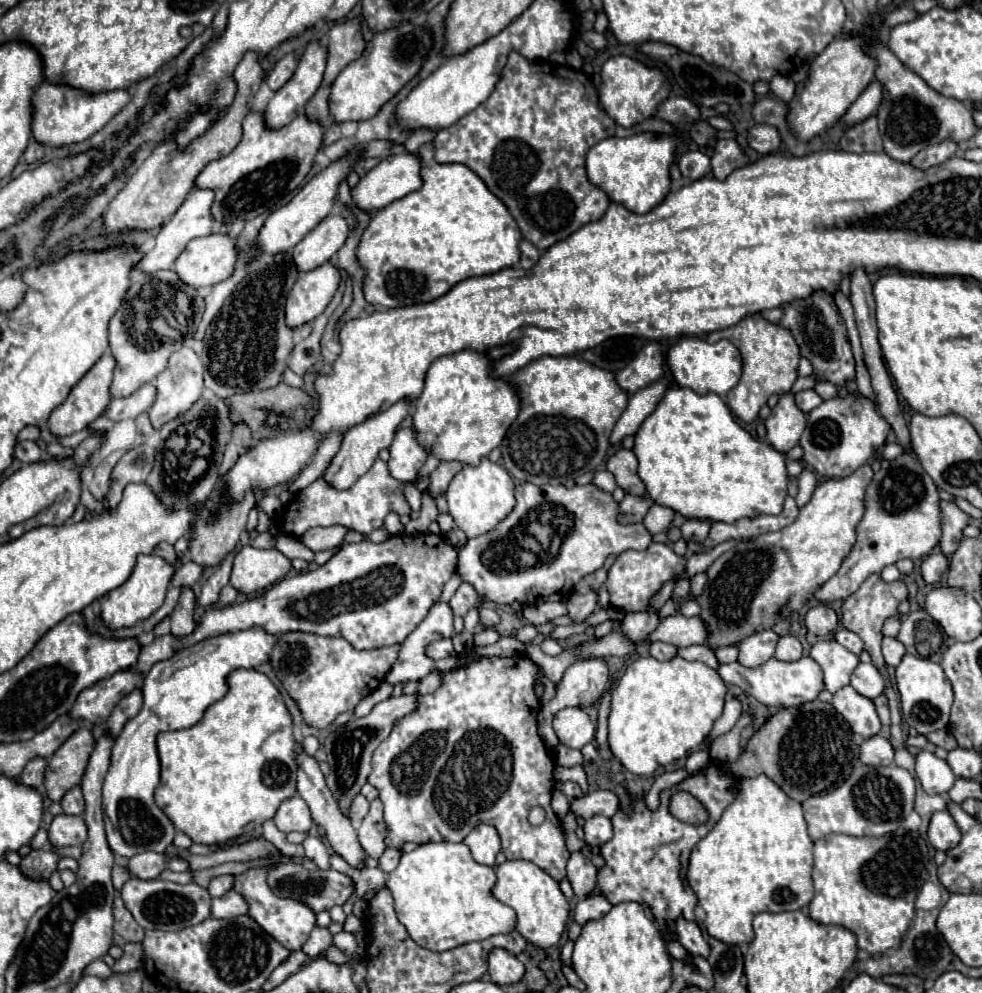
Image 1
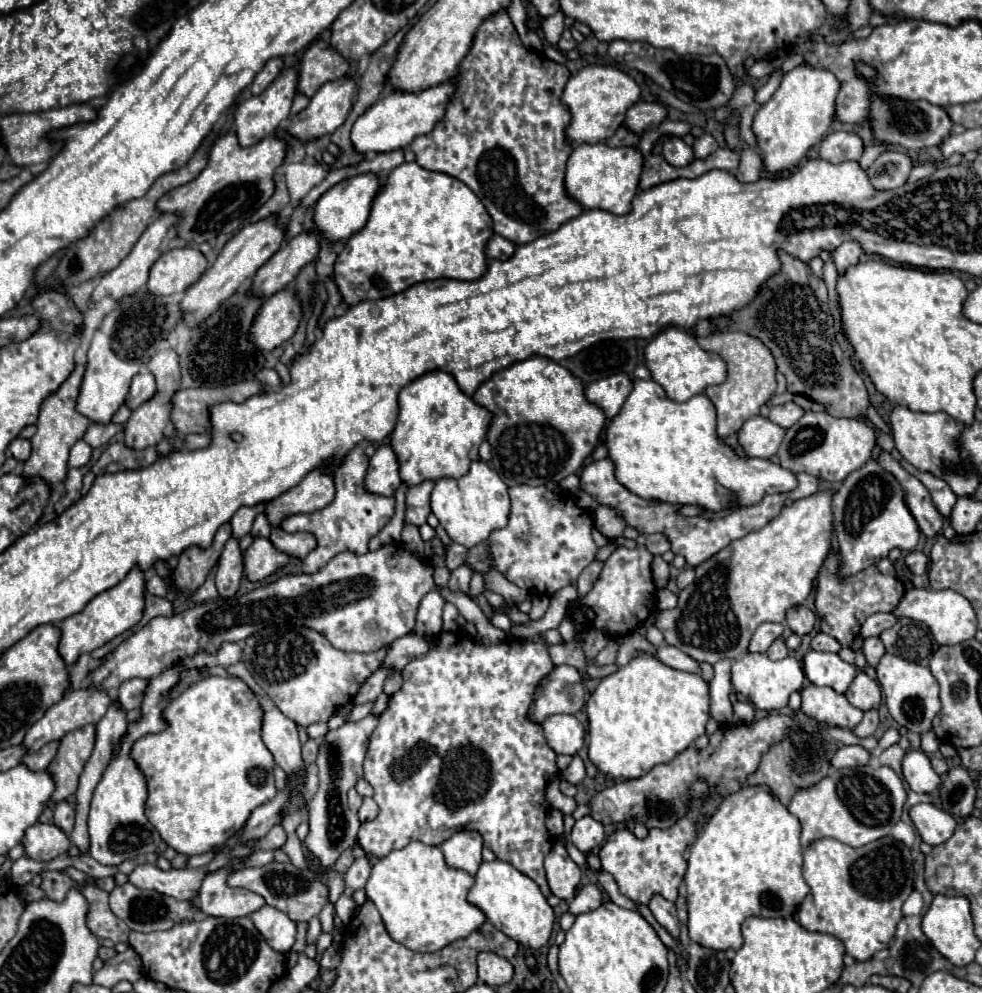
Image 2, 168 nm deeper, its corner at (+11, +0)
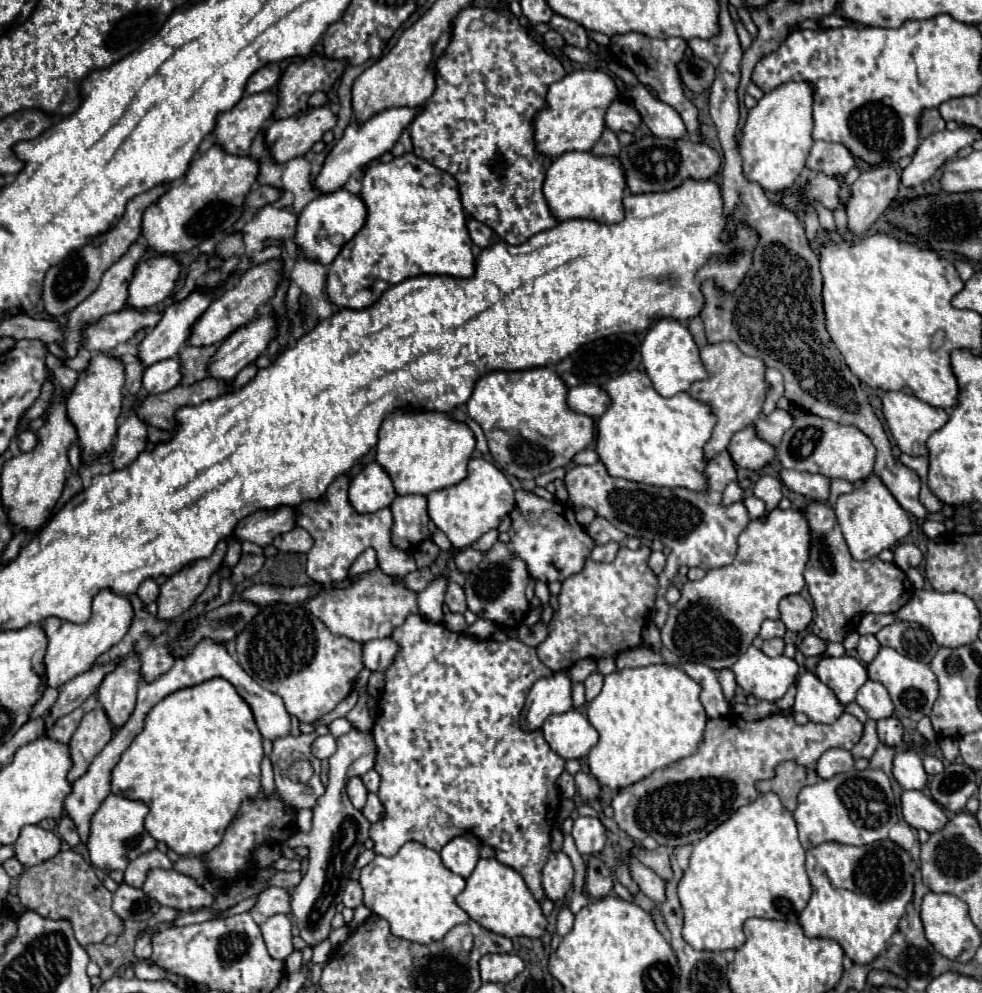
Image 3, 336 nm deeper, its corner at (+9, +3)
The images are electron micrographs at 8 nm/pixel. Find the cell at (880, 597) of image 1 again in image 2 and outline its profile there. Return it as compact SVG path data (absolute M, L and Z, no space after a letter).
M830 554L820 570L818 588L816 588L816 610L822 616L822 632L834 636L842 646L852 648L854 640L860 636L864 620L870 614L892 612L896 608L896 604L904 596L904 584L890 574L880 574L876 566L858 572L852 580L836 582L836 564L838 556Z

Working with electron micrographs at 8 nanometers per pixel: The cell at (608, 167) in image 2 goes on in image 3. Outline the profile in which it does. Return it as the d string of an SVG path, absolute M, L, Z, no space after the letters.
M570 151L556 157L546 171L544 197L548 201L552 217L560 221L568 219L594 219L604 225L614 225L622 221L624 207L622 197L626 189L626 179L616 157L594 157L592 153Z

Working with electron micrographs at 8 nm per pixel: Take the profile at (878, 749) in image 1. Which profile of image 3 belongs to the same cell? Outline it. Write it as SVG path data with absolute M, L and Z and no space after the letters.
M828 749L820 761L816 763L816 773L822 779L830 779L832 775L838 773L846 773L854 767L854 759L850 755L850 751L846 749Z

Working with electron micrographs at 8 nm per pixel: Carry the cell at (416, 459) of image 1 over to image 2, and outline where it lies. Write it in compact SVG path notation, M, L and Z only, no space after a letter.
M382 444L370 458L370 468L364 484L370 492L382 496L392 496L402 484L400 464L396 464L396 456L392 456L392 448L388 448L388 444Z

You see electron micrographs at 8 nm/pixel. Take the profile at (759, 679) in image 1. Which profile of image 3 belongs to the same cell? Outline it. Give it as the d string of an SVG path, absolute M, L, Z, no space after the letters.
M750 645L750 649L732 665L732 673L746 695L776 701L796 681L798 665L784 655L768 657L758 647Z

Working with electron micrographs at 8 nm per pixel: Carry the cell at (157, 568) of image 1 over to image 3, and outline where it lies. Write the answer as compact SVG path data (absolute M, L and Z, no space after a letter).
M100 591L92 603L92 617L86 623L74 625L70 621L48 617L42 621L42 629L48 639L48 649L44 655L44 671L46 671L46 687L62 687L76 675L88 671L92 663L106 653L112 645L116 645L128 631L132 621L132 605L128 597L118 597L112 591Z

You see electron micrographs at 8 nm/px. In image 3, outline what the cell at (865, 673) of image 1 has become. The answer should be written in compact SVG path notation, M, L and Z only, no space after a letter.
M866 681L864 687L856 695L856 703L866 711L866 715L874 721L886 719L894 715L894 705L890 701L890 695L882 683Z

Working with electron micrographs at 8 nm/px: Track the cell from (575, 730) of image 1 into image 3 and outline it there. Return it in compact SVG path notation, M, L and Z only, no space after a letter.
M576 709L550 715L542 725L542 735L564 759L580 759L598 743L598 731L590 725L586 715Z

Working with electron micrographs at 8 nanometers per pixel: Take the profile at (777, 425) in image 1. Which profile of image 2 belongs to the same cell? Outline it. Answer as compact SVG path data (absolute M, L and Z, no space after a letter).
M754 416L746 420L740 428L738 442L744 446L744 452L748 456L772 458L784 440L784 432L786 430L774 424L772 420L764 416Z

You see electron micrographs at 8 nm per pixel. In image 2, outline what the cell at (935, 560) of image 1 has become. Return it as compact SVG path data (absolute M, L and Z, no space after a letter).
M910 552L910 554L906 556L906 566L908 566L908 570L910 570L912 574L920 576L920 574L924 574L926 568L928 568L928 556L926 556L924 552Z

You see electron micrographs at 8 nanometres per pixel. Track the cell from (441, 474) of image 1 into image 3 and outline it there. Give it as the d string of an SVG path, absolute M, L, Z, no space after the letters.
M400 495L392 501L390 505L390 511L392 511L392 517L394 517L394 523L392 523L392 545L400 551L406 551L406 553L412 553L418 549L418 545L422 541L426 541L430 537L430 531L428 531L428 507L426 507L426 497L422 495Z

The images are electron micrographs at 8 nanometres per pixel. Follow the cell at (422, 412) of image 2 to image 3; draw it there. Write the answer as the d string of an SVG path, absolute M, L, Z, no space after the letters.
M402 409L402 411L394 411L390 417L384 419L378 433L376 461L390 475L398 495L428 495L430 491L458 485L458 481L466 477L466 465L468 459L472 457L474 447L476 447L474 433L468 429L468 425L452 421L448 413L414 413L414 411L406 413Z

